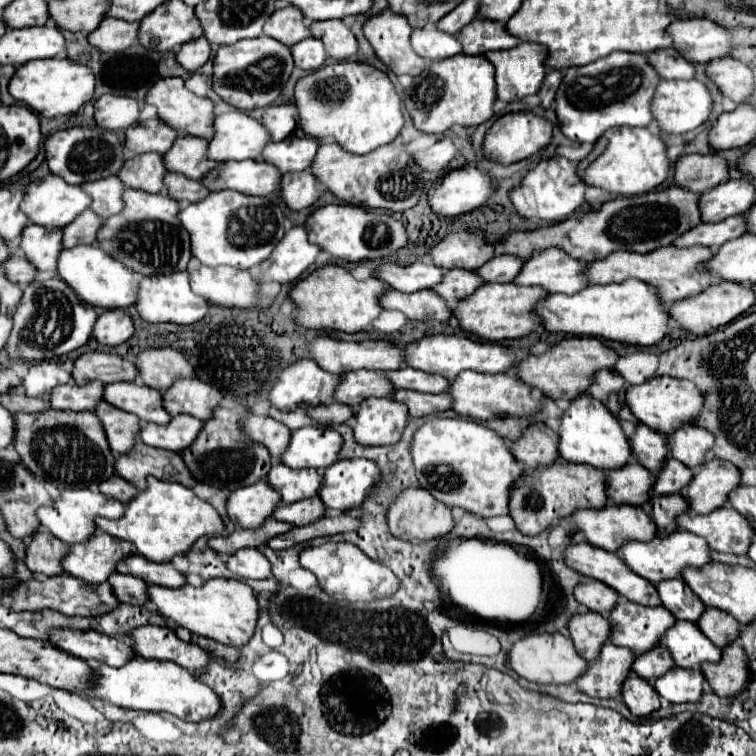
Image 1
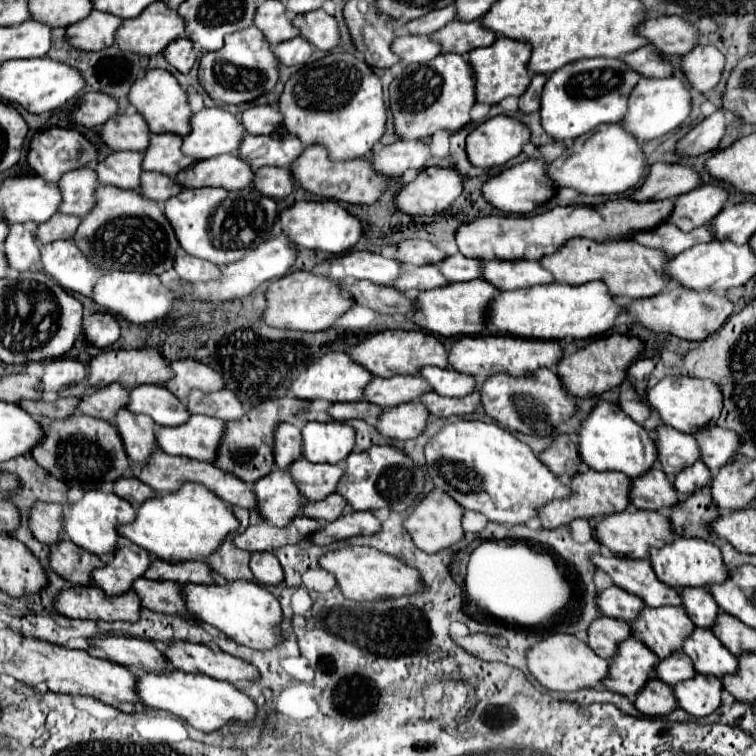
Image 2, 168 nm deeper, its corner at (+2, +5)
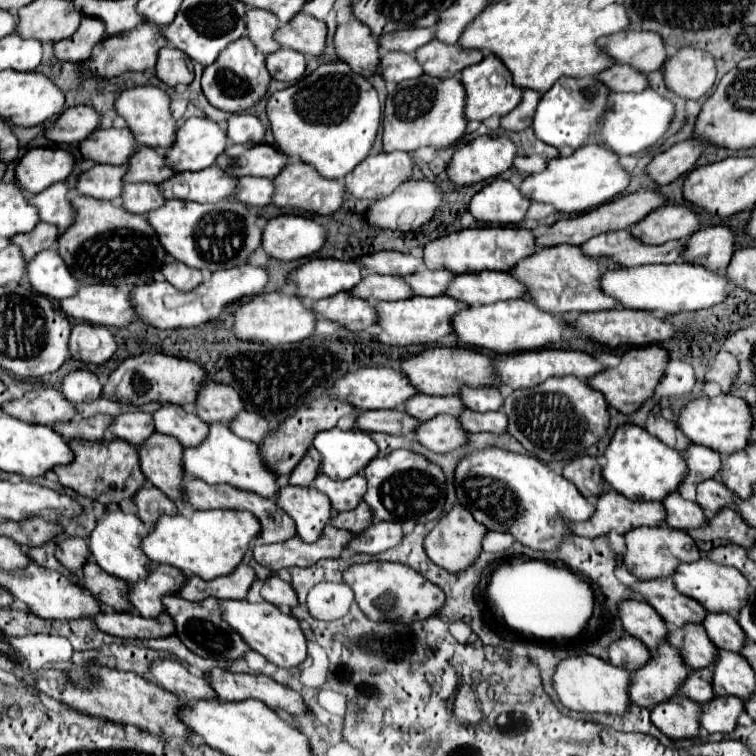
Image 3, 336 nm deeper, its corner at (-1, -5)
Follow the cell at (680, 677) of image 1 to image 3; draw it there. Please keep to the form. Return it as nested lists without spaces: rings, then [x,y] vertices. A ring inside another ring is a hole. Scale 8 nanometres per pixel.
[[[715,696],[707,704],[701,704],[701,708],[703,708],[703,712],[699,714],[701,728],[705,728],[709,734],[713,734],[713,732],[725,734],[737,726],[737,716],[743,712],[743,700],[739,700],[735,696]]]

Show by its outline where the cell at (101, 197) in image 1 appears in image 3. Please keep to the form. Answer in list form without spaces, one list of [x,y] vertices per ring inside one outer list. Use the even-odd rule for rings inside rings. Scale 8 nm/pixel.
[[[57,182],[41,194],[31,196],[29,202],[39,208],[39,218],[43,222],[55,224],[61,230],[67,230],[75,220],[75,210],[69,200],[69,186],[65,182]]]

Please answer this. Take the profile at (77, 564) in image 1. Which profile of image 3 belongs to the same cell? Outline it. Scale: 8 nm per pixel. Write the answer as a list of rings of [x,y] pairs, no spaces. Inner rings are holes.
[[[149,562],[147,566],[149,574],[143,580],[137,580],[135,584],[129,584],[129,600],[131,606],[145,618],[153,618],[159,612],[163,612],[161,598],[167,594],[175,594],[185,576],[177,568],[171,568],[167,564]]]

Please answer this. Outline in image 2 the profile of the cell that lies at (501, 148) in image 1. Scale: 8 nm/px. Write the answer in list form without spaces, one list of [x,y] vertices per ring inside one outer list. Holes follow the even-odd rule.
[[[494,116],[468,134],[466,154],[472,166],[492,168],[516,158],[528,140],[530,130],[520,120]]]

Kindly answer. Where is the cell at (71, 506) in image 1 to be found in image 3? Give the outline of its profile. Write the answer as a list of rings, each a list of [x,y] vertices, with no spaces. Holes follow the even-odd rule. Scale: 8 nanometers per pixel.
[[[107,508],[97,520],[95,520],[95,528],[89,534],[87,546],[91,556],[95,558],[95,562],[109,574],[125,580],[125,582],[137,582],[143,576],[147,576],[147,564],[149,558],[141,552],[139,542],[143,540],[143,536],[147,536],[149,530],[145,528],[145,524],[135,516],[135,514],[127,514],[119,508]]]

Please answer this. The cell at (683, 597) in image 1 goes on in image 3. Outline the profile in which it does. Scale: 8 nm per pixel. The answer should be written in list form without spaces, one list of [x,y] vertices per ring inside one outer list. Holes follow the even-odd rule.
[[[707,612],[701,626],[707,630],[709,640],[719,650],[731,650],[739,652],[739,648],[745,642],[745,634],[737,620],[725,612]]]

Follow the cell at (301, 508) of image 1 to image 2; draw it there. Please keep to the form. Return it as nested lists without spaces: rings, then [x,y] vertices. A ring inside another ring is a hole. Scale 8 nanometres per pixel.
[[[330,494],[324,502],[308,502],[302,510],[304,516],[320,520],[320,522],[334,522],[336,518],[342,516],[342,512],[346,510],[348,502],[340,496],[340,494]]]

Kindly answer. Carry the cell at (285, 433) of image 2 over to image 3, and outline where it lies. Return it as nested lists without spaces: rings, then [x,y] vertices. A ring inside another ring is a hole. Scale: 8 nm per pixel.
[[[311,446],[311,448],[305,452],[303,460],[293,468],[293,472],[291,472],[291,476],[289,476],[289,484],[309,486],[309,484],[315,480],[315,476],[317,476],[319,462],[321,462],[321,456],[319,456],[319,452]]]

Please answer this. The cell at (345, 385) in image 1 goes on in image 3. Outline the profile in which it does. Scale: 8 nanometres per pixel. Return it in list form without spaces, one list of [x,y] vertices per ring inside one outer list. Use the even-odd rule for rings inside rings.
[[[415,394],[409,400],[403,402],[403,406],[399,406],[399,410],[407,412],[409,416],[413,416],[415,420],[423,422],[429,420],[437,414],[451,414],[451,416],[459,416],[459,412],[465,410],[465,406],[461,404],[461,400],[457,396],[427,396],[427,394]]]

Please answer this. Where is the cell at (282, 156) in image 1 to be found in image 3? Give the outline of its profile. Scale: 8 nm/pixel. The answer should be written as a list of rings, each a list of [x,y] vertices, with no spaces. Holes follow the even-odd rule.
[[[233,144],[217,158],[217,166],[233,176],[265,176],[275,178],[289,156],[277,146],[269,144]]]

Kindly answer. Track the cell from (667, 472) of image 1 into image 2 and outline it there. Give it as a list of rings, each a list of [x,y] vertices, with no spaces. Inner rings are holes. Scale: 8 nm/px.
[[[696,462],[688,468],[684,468],[676,480],[674,480],[674,486],[676,490],[680,492],[680,496],[690,496],[692,492],[704,488],[704,486],[710,486],[712,482],[712,472],[708,470],[708,466],[704,462]]]

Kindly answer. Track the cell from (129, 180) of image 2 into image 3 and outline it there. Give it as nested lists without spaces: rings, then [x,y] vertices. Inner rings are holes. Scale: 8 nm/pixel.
[[[97,164],[95,168],[83,172],[79,176],[79,182],[77,182],[77,192],[79,194],[85,194],[85,196],[93,196],[93,198],[99,198],[99,200],[117,200],[121,198],[123,194],[123,186],[125,186],[125,180],[123,176],[127,174],[127,168],[125,166],[107,166],[107,164]]]

